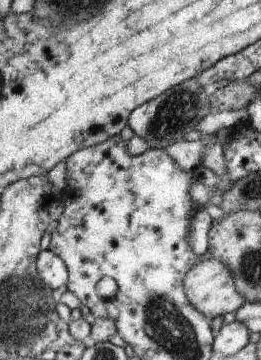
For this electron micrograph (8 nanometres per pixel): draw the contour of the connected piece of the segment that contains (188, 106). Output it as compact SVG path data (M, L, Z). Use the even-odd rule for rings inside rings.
M191 78L181 82L179 86L173 86L144 106L138 107L129 118L129 127L135 135L144 137L153 148L166 149L173 142L181 141L181 137L187 131L191 131L203 115L211 112L207 93L196 82L196 78Z

